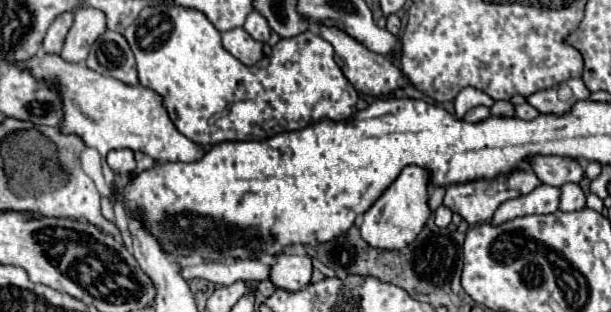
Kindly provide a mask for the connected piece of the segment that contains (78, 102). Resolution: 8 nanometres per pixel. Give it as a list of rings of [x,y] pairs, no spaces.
[[[59,55],[45,59],[29,59],[23,63],[37,79],[47,79],[63,95],[63,125],[65,133],[79,135],[89,147],[105,157],[111,149],[141,151],[157,161],[197,161],[205,149],[177,131],[163,107],[163,97],[143,85],[127,85],[119,79],[99,75],[85,65],[63,61]]]

